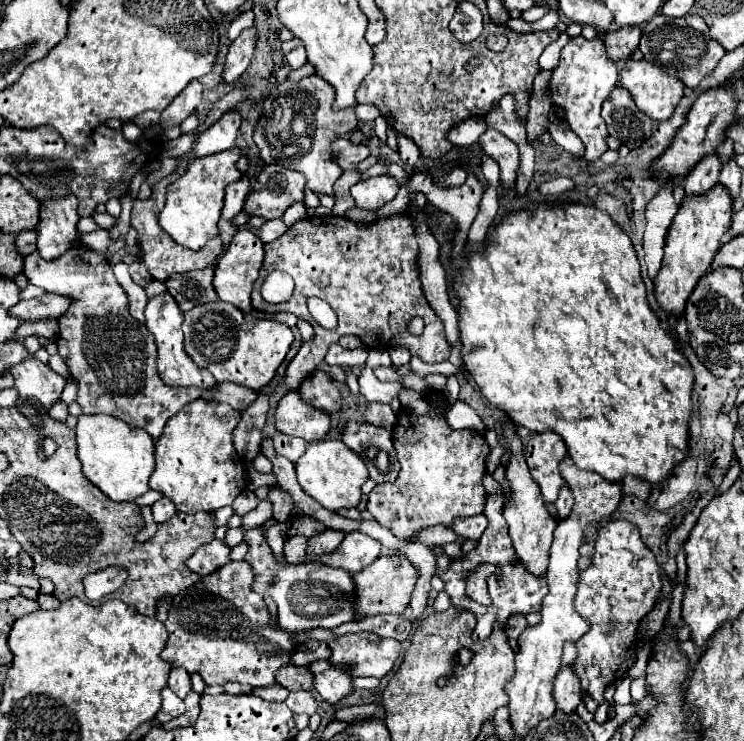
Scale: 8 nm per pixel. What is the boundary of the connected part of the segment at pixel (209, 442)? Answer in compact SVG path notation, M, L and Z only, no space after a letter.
M196 399L182 413L166 423L162 437L156 441L156 471L150 477L150 489L174 501L176 509L188 515L198 511L212 513L232 501L246 489L244 459L232 445L232 431L240 421L240 411L226 405L208 405Z

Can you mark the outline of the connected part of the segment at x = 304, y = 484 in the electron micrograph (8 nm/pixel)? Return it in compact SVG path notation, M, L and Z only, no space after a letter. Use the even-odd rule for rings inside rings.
M338 439L310 443L306 453L296 461L296 473L300 487L328 511L338 511L340 507L356 507L362 497L360 487L368 479L364 461Z

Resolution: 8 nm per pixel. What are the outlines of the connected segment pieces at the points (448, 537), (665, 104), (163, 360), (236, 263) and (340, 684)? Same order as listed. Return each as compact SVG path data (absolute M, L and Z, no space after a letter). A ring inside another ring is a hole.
M437 525L435 527L428 528L426 531L424 529L419 532L415 537L414 543L422 543L426 546L431 545L444 545L449 542L459 542L463 543L465 538L457 535L451 528Z
M624 59L620 67L620 83L630 91L638 109L654 121L670 119L670 113L684 95L682 81L662 73L662 69L644 59Z
M168 293L156 295L154 299L148 301L146 305L146 327L148 331L156 337L156 347L158 347L158 373L160 379L170 385L170 387L200 387L202 391L214 391L218 381L214 379L214 375L206 369L200 369L198 365L194 365L194 361L190 361L190 357L184 353L184 345L182 345L182 311L178 309L178 305L174 303L174 299Z
M240 229L234 237L232 237L232 241L230 241L230 245L228 245L228 249L224 251L224 255L218 259L218 263L214 265L214 281L212 281L212 285L214 285L214 291L216 291L216 295L222 299L222 301L226 301L226 303L232 303L232 305L236 305L240 311L244 311L244 313L252 313L252 315L256 315L256 317L266 317L266 315L262 315L262 313L258 313L254 307L252 307L252 303L250 303L250 293L252 293L252 285L254 285L254 281L258 279L258 269L262 267L262 259L264 259L264 243L256 237L256 233L252 233L250 229Z
M314 661L308 665L310 673L314 675L314 691L330 705L338 703L342 697L346 697L348 693L352 693L352 675L346 673L346 667L334 667L330 665L330 661Z

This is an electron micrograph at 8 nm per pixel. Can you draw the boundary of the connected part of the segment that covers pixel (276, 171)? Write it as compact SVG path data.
M266 165L246 197L244 213L266 221L280 219L292 203L304 201L304 187L306 177L302 173L282 165Z

